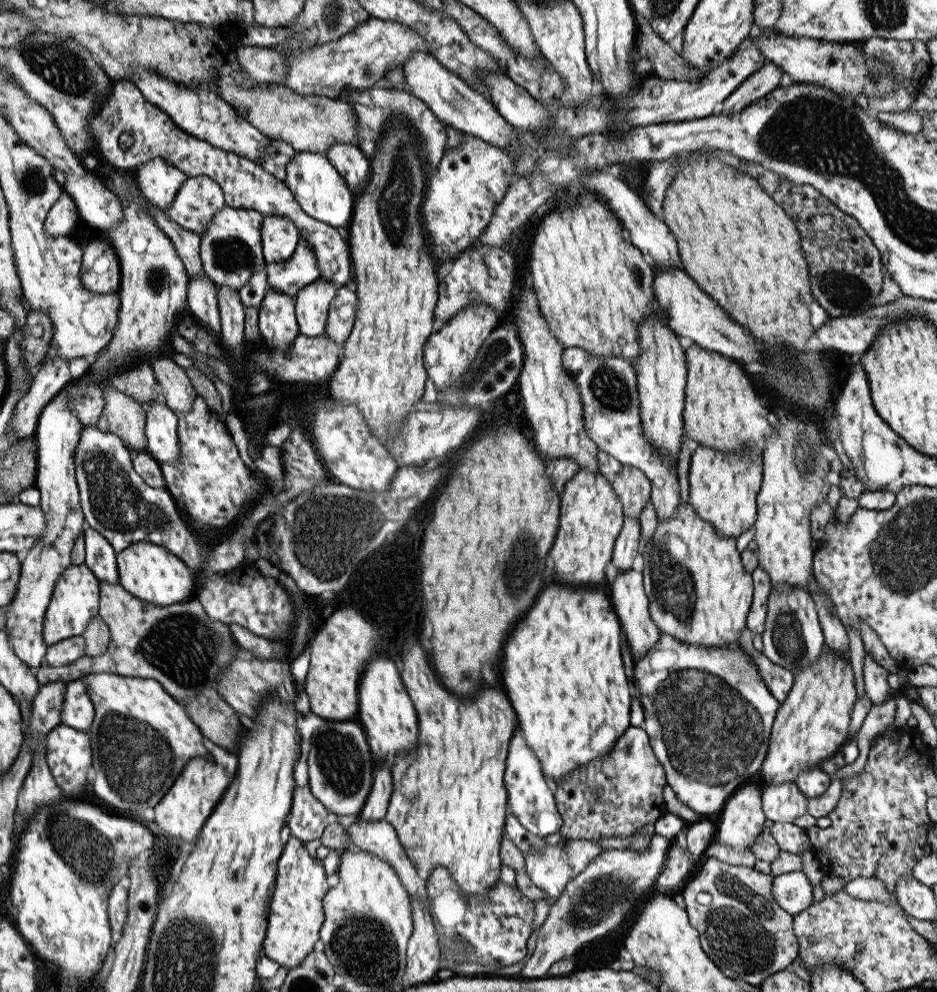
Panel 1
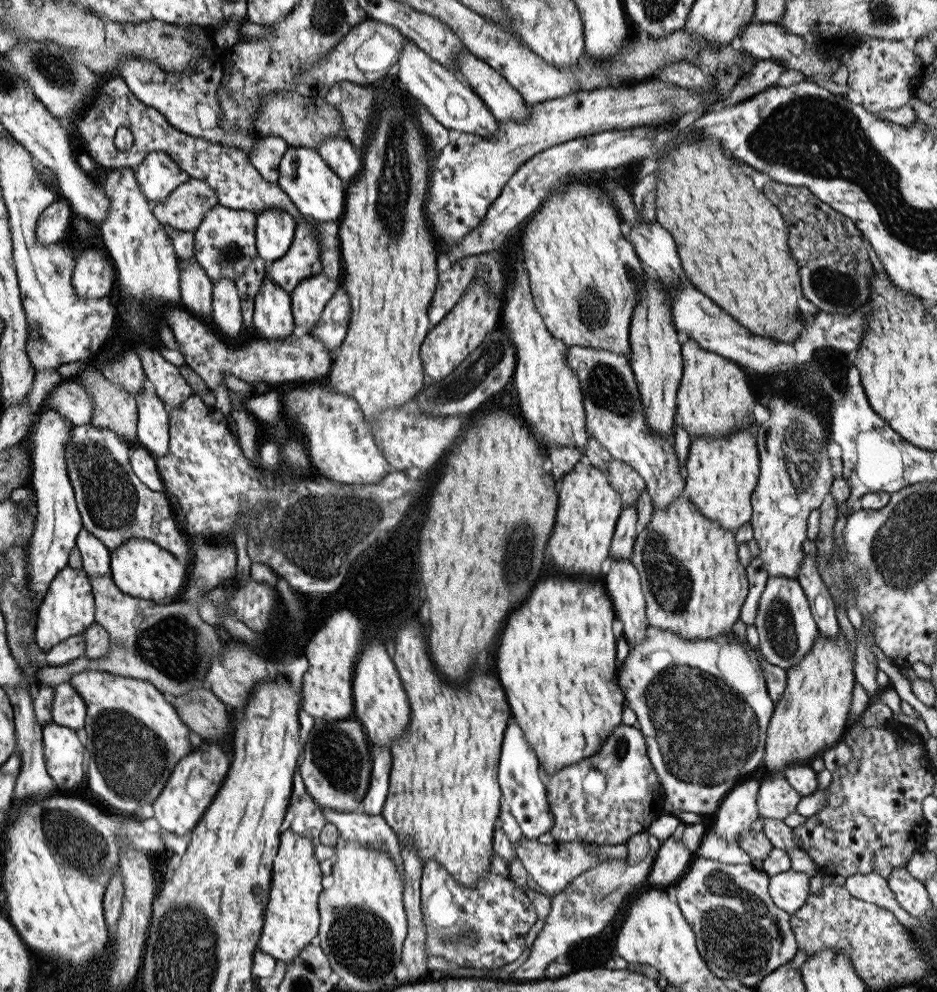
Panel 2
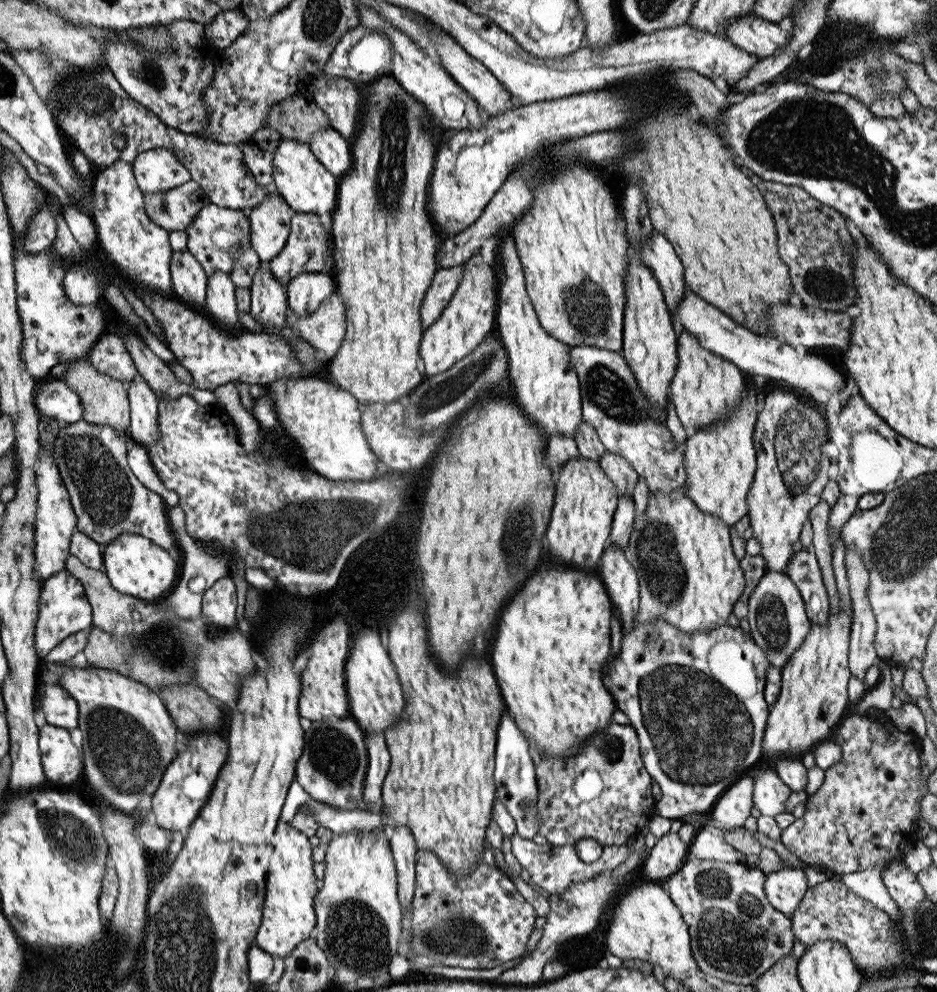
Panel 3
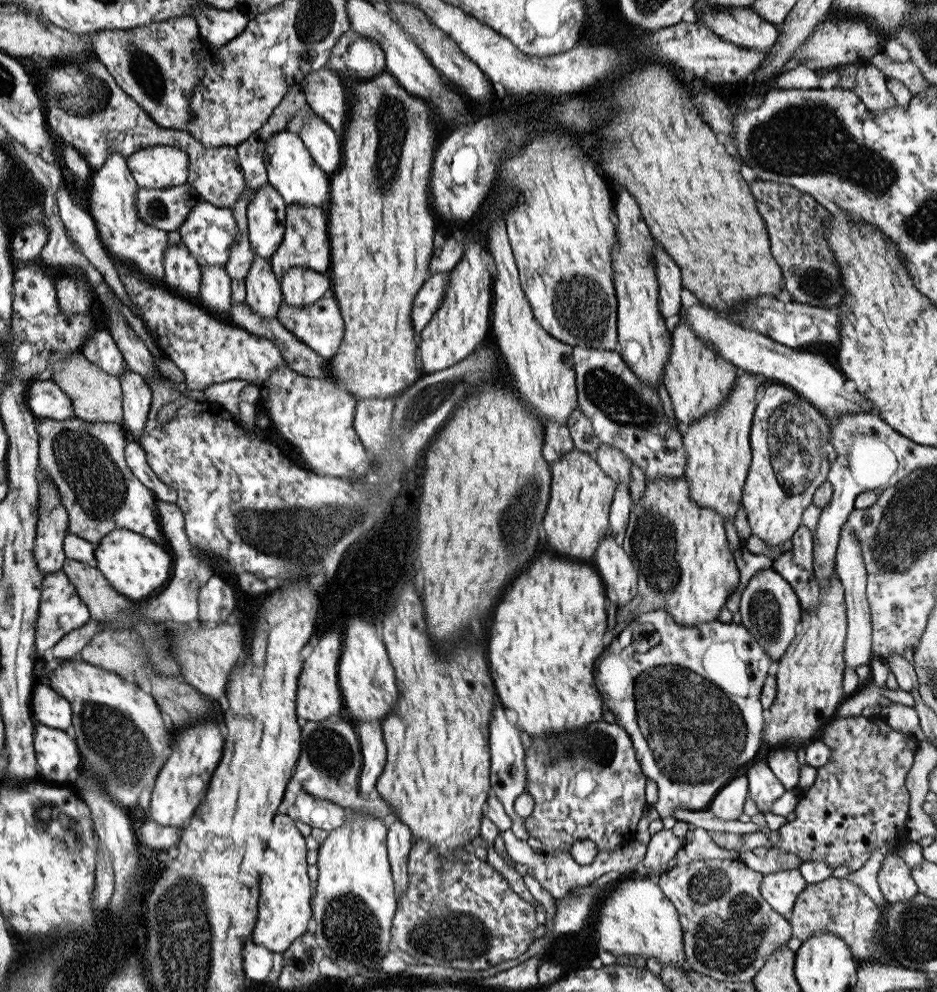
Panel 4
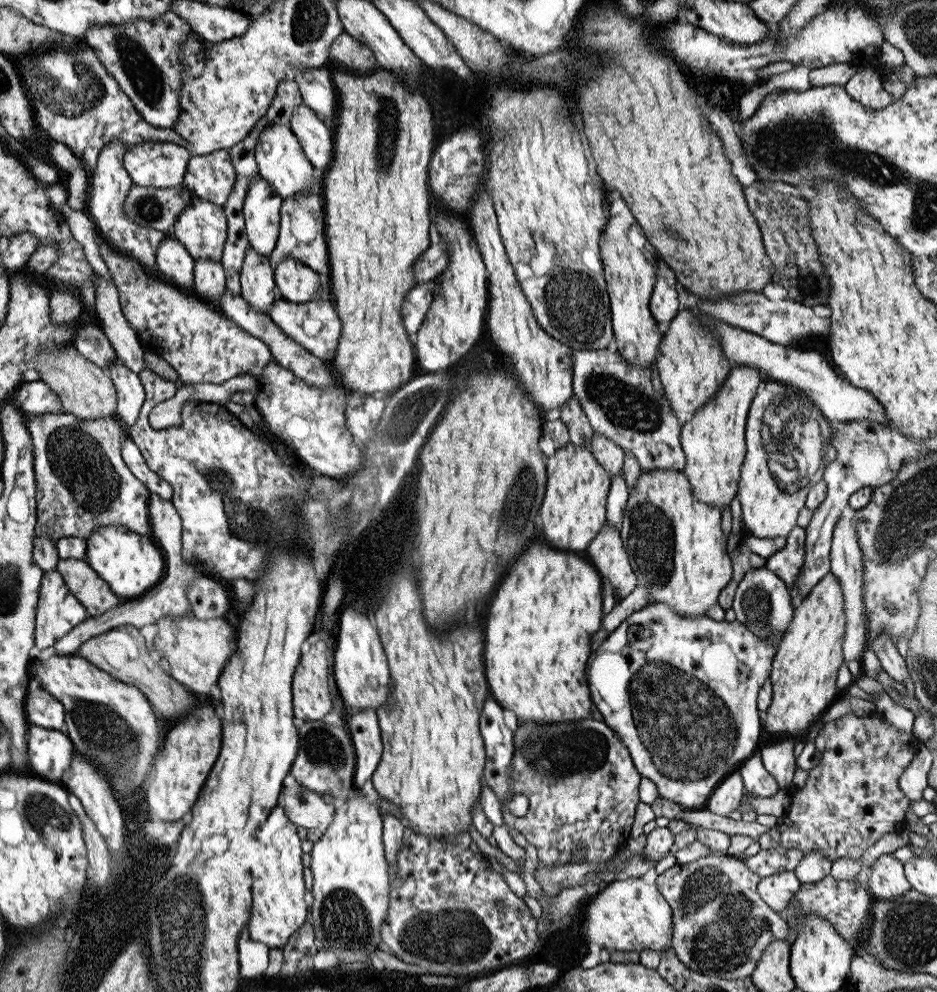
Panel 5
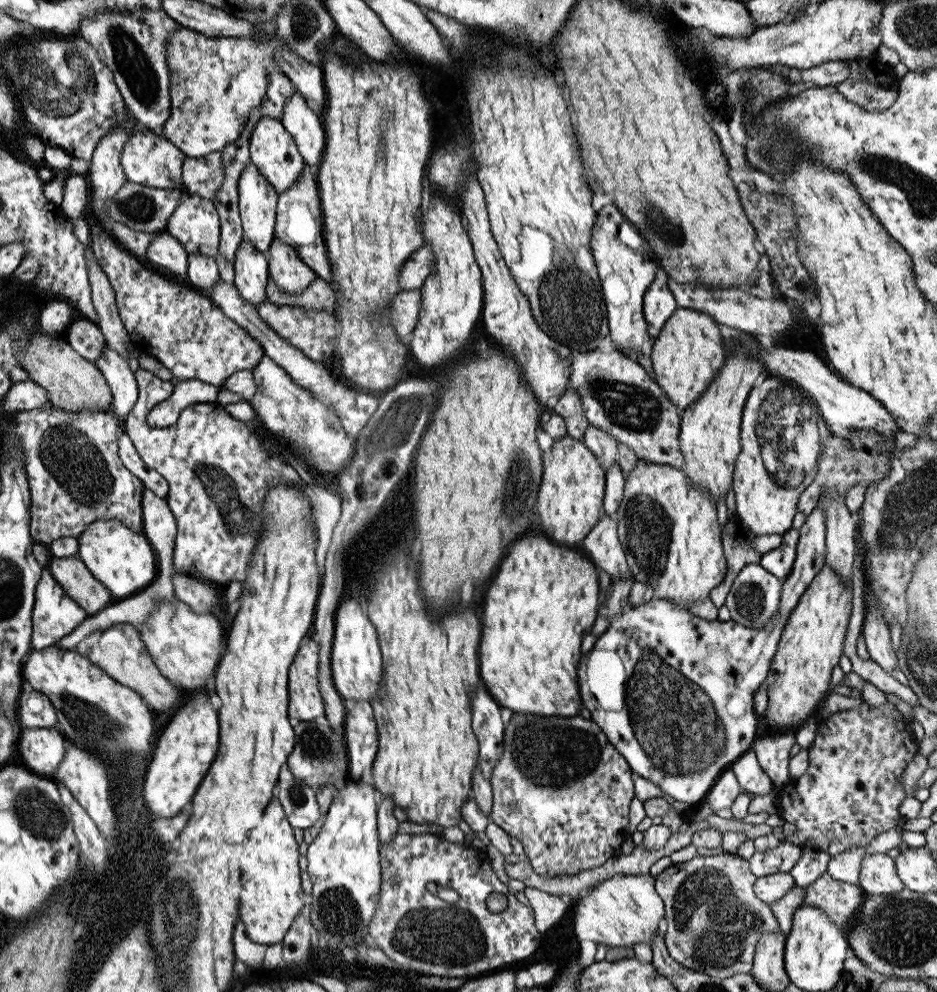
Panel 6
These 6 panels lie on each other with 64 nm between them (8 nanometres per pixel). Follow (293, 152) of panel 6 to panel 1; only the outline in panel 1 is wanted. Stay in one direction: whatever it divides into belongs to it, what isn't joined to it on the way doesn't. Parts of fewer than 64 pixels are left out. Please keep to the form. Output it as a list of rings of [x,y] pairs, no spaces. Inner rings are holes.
[[[296,152],[296,156],[286,166],[284,183],[294,193],[296,201],[308,216],[321,220],[332,227],[348,229],[352,220],[354,193],[348,188],[344,177],[330,164],[326,156],[314,152]]]

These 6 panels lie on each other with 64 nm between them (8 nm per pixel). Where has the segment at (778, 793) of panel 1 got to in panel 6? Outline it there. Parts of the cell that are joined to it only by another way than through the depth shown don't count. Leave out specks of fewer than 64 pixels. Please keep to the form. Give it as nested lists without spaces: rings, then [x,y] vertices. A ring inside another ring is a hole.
[[[748,750],[730,770],[736,776],[743,792],[750,796],[765,796],[775,790],[772,780],[764,773],[753,750]]]

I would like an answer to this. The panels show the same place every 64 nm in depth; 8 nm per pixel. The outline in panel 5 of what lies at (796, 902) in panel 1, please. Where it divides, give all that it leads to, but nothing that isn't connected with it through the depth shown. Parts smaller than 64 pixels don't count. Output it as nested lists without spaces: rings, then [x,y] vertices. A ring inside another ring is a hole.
[[[790,870],[762,877],[757,891],[762,900],[785,919],[786,911],[784,910],[790,904],[790,900],[795,898],[795,894],[801,886],[802,883],[800,883],[798,875]]]

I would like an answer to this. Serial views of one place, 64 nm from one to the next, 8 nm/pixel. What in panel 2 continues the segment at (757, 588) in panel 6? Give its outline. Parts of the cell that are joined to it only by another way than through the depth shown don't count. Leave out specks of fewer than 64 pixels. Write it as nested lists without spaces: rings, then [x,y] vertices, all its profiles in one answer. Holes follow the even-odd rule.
[[[772,578],[766,580],[766,590],[762,592],[758,614],[756,614],[756,630],[759,634],[759,650],[770,664],[788,670],[804,660],[804,656],[812,650],[819,628],[810,611],[810,601],[802,590],[800,581],[794,578]]]

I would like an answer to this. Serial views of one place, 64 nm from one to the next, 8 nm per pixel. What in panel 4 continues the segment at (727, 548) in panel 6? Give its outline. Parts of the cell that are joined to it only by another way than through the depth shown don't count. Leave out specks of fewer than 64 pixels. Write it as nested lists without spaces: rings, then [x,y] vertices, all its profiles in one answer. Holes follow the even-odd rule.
[[[742,505],[735,517],[734,524],[737,530],[737,536],[740,538],[740,546],[732,551],[732,554],[734,554],[736,565],[738,565],[738,573],[740,573],[742,583],[741,586],[738,586],[739,590],[726,600],[726,608],[733,613],[740,610],[740,592],[748,586],[750,578],[760,570],[770,569],[773,562],[773,559],[768,556],[745,553],[746,539],[752,535],[752,531],[750,531],[747,515]]]

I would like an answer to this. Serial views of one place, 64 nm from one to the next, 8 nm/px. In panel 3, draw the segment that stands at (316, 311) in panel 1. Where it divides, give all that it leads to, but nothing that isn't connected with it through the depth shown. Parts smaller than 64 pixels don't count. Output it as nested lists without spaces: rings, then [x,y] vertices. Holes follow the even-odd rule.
[[[303,273],[292,278],[285,290],[289,309],[298,317],[306,318],[336,293],[336,283],[331,275]]]

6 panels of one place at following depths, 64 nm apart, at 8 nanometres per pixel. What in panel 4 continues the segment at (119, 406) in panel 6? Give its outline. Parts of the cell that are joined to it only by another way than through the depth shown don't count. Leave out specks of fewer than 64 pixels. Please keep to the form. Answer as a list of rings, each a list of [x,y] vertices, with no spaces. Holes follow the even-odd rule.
[[[128,370],[121,375],[122,395],[124,395],[124,422],[123,427],[129,433],[130,438],[140,438],[146,422],[148,422],[148,410],[152,402],[152,393],[143,377]]]

